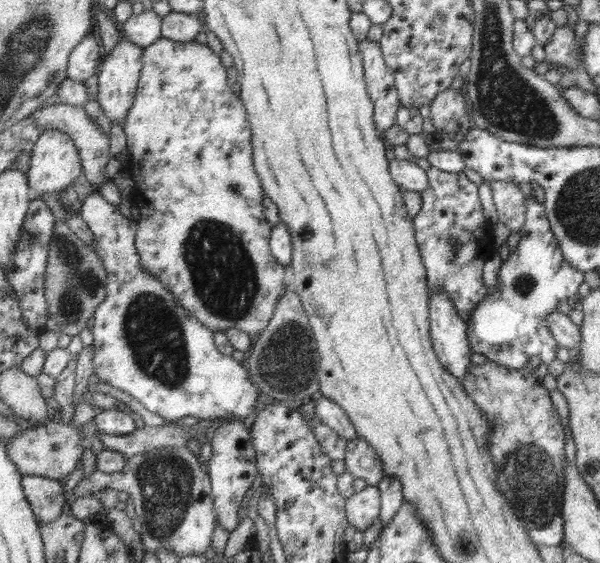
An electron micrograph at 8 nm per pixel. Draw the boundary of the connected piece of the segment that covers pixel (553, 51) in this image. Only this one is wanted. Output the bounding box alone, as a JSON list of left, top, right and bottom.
[542,24,583,72]

